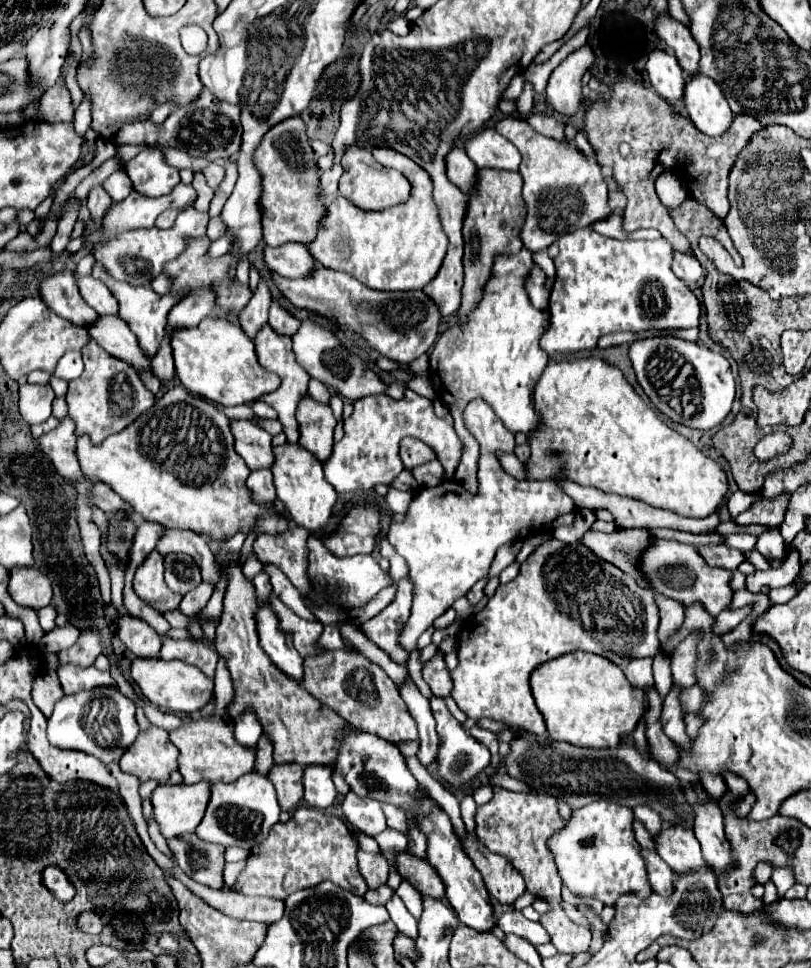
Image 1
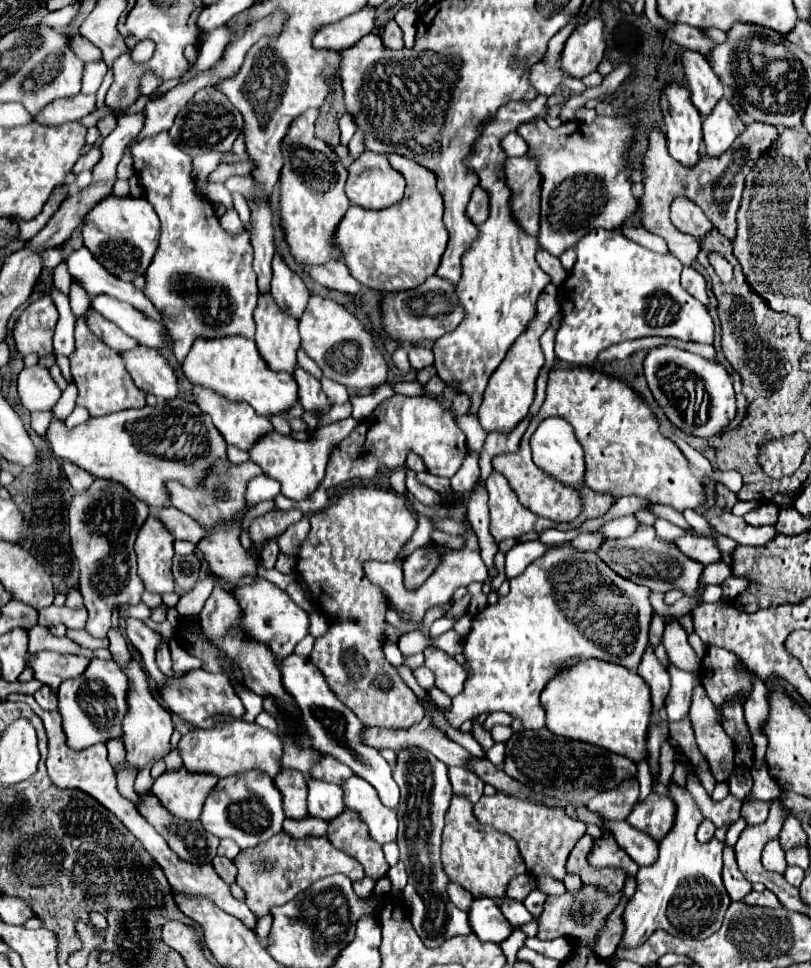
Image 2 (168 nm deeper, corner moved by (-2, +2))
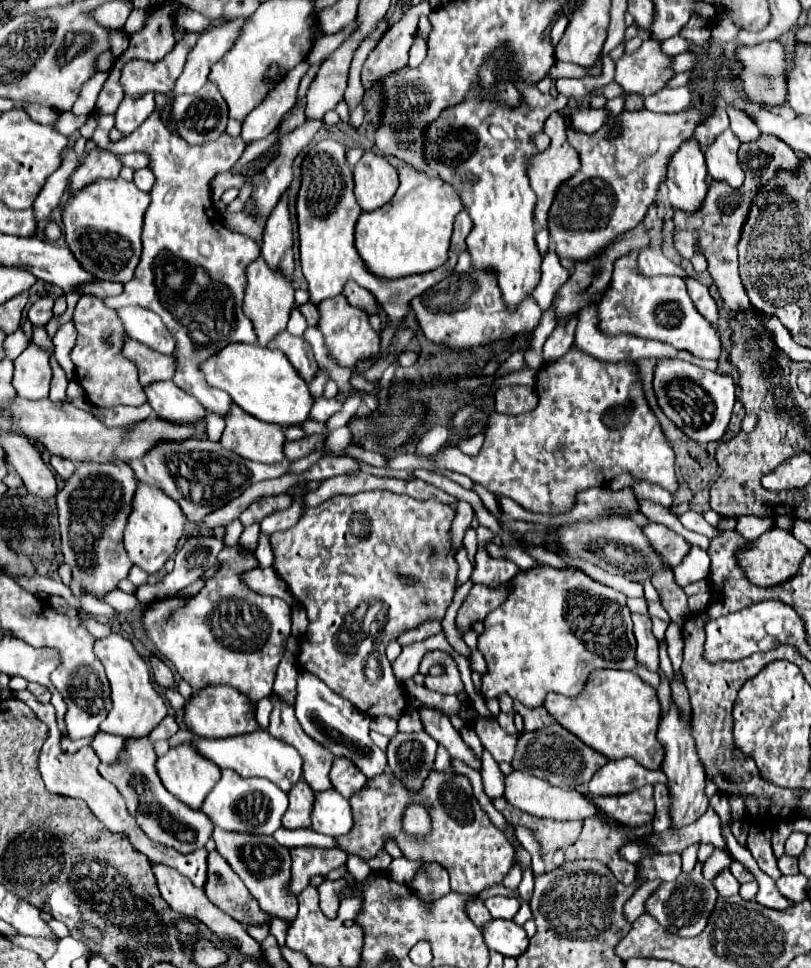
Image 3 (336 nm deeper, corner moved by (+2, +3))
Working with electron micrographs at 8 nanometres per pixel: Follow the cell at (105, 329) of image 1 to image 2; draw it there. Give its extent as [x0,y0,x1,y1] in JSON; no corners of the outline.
[122,345,178,401]

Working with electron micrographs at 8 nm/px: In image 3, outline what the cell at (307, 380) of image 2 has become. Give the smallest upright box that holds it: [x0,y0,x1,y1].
[268,332,318,384]

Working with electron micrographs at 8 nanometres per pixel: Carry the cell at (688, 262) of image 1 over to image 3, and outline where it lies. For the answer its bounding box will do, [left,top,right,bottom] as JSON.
[684,278,718,326]

